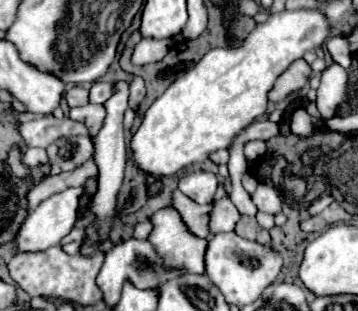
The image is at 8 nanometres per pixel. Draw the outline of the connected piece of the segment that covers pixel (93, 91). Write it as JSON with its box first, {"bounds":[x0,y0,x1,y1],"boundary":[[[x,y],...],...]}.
{"bounds":[90,80,116,104],"boundary":[[[100,80],[100,82],[92,84],[92,88],[90,88],[90,102],[92,104],[104,104],[114,92],[116,92],[116,82]]]}

